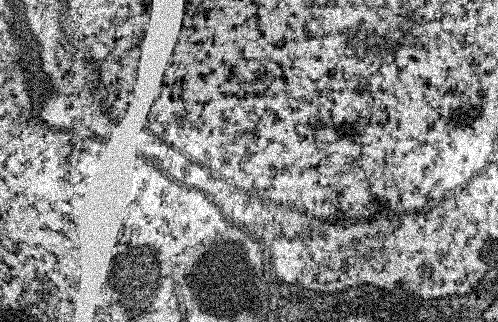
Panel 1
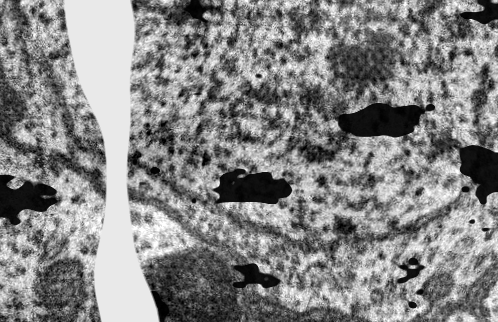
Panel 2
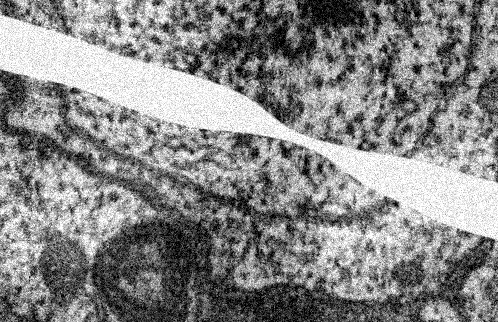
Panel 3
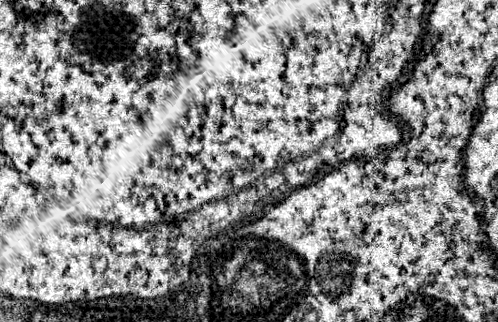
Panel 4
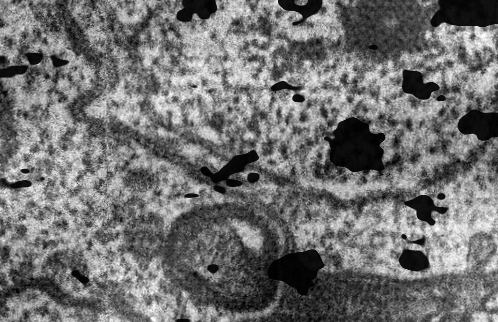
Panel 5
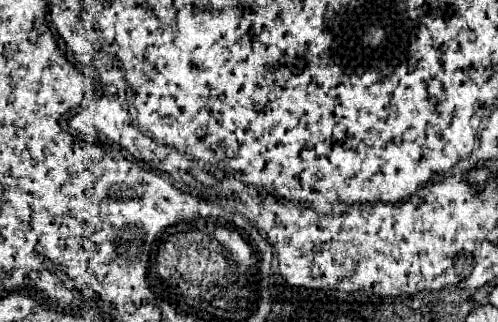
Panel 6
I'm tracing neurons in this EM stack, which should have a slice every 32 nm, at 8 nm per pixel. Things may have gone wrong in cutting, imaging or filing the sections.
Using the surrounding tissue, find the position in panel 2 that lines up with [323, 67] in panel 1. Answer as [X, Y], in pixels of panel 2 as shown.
[304, 88]

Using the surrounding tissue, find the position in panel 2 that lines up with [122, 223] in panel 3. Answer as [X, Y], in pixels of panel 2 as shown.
[162, 245]

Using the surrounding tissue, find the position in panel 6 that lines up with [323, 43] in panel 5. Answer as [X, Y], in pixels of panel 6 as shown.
[307, 56]

